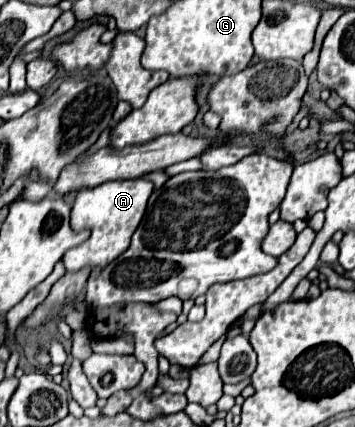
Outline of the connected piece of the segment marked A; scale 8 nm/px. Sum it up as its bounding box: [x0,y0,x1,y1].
[64,179,152,271]

